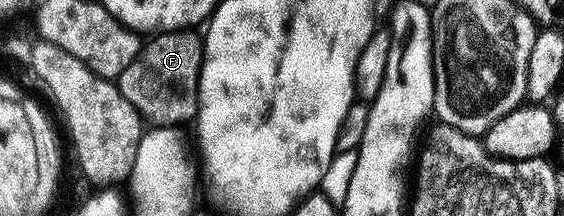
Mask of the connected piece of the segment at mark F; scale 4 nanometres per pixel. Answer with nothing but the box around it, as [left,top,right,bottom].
[117,29,204,129]

